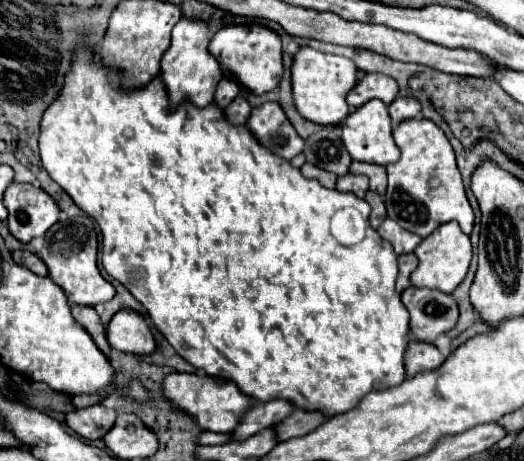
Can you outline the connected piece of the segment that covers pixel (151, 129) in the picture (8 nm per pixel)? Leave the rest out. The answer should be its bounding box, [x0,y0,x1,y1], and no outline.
[39,45,409,419]

